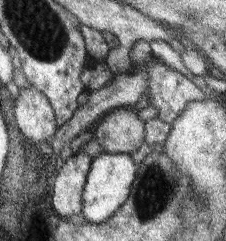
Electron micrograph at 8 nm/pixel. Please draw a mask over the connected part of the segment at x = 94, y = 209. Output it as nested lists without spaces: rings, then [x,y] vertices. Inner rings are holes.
[[[102,152],[91,161],[85,190],[83,191],[83,214],[88,222],[104,223],[120,209],[128,199],[132,184],[135,183],[137,170],[131,154]]]

